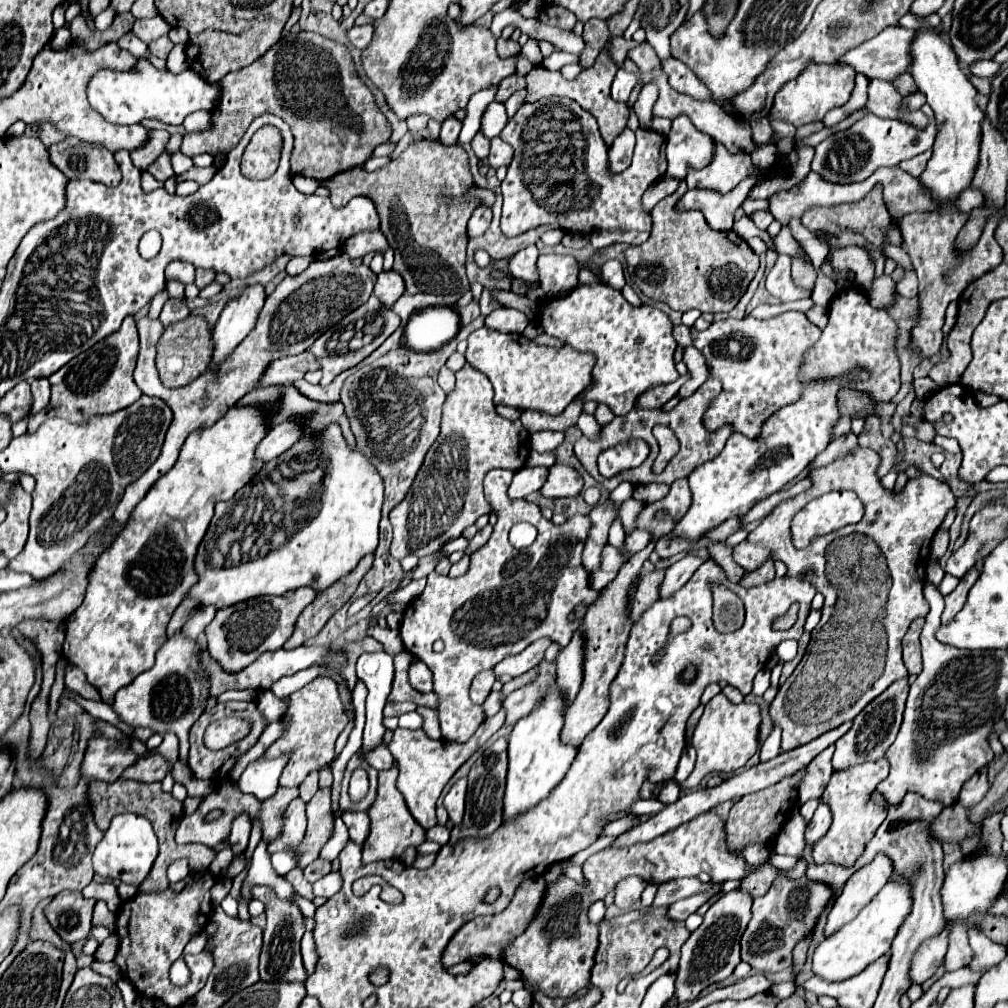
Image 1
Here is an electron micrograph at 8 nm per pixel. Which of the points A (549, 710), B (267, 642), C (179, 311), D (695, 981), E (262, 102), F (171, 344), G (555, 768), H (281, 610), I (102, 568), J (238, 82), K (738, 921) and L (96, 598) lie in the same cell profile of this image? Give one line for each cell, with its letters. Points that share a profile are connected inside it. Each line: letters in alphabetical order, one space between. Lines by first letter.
A G
B H
C
D K
E J
F
I L

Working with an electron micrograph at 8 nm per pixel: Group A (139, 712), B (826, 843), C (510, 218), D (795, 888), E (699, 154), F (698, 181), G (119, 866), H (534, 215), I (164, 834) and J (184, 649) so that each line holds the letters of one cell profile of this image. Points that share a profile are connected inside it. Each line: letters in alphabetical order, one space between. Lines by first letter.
A J
B
C H
D
E
F
G
I

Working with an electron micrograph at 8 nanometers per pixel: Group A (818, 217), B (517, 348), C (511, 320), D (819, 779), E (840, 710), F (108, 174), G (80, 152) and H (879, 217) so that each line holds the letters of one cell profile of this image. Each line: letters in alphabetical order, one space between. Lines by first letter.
A H
B
C
D
E
F G

